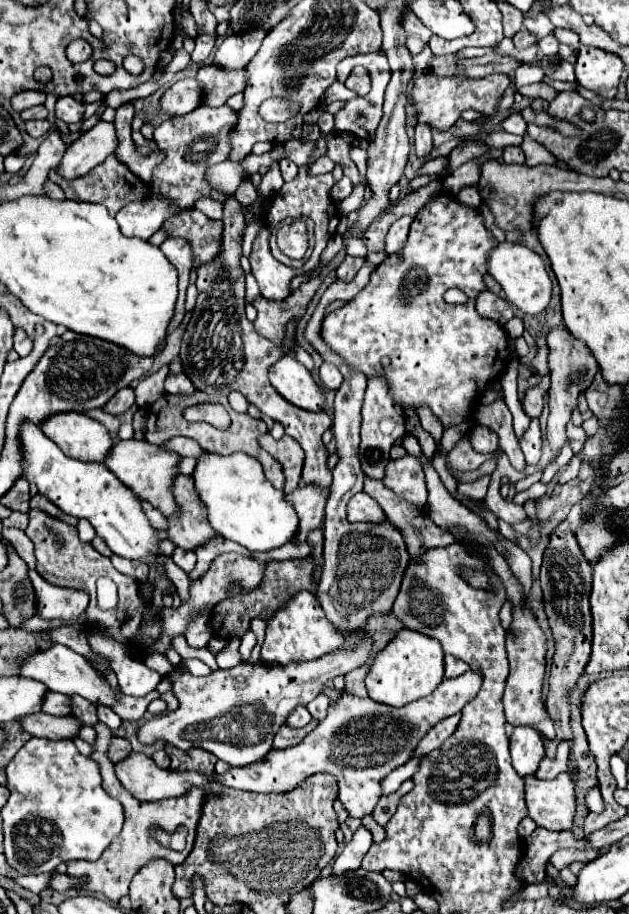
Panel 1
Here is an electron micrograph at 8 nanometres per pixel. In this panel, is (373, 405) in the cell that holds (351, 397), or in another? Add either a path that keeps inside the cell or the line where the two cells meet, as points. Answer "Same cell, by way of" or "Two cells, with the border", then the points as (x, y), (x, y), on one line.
Two cells, with the border (365, 476), (365, 473), (362, 471), (361, 468), (358, 453), (359, 444), (361, 441), (361, 412), (363, 402), (365, 399), (367, 382), (369, 380)

